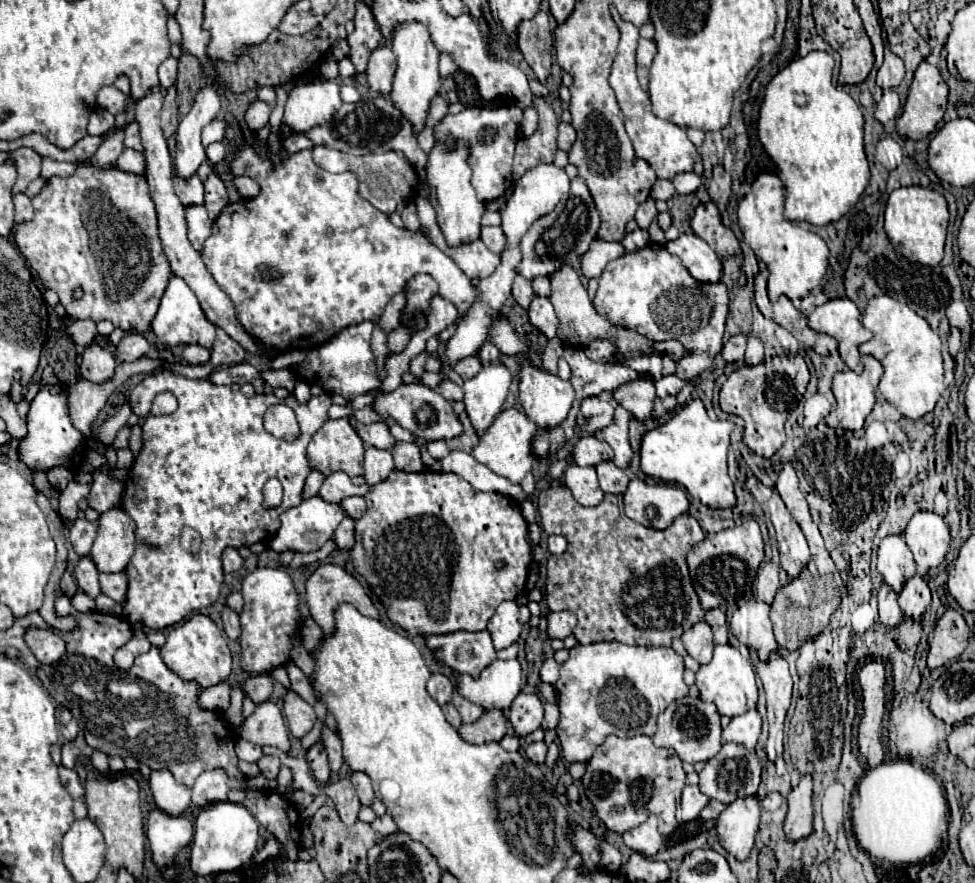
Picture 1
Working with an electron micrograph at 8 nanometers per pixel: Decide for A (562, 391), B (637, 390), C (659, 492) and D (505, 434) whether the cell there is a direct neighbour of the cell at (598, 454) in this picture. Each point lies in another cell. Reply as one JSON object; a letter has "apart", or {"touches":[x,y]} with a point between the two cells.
{"A":"apart","B":"apart","C":"apart","D":"apart"}

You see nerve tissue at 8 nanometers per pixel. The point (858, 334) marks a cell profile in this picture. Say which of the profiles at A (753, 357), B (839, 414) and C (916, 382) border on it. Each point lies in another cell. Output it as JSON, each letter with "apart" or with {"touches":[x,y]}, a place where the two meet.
{"A":"apart","B":{"touches":[856,371]},"C":{"touches":[868,330]}}

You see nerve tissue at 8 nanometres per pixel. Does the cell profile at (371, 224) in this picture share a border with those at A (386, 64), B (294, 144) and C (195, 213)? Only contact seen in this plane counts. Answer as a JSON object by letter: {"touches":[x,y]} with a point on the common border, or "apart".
{"A":"apart","B":{"touches":[300,149]},"C":{"touches":[208,237]}}

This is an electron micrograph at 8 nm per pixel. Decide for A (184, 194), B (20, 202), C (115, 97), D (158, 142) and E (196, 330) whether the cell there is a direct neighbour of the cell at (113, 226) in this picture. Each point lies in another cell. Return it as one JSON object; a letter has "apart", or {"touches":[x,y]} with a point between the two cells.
{"A":"apart","B":{"touches":[33,214]},"C":"apart","D":{"touches":[157,224]},"E":{"touches":[160,301]}}

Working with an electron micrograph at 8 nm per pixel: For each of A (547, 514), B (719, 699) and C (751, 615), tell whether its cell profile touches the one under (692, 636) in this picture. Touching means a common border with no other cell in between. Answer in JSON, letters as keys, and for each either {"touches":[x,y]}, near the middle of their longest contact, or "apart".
{"A":{"touches":[691,627]},"B":{"touches":[711,658]},"C":"apart"}

